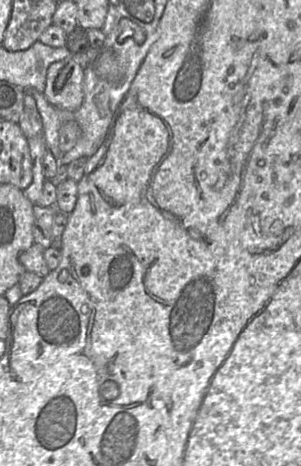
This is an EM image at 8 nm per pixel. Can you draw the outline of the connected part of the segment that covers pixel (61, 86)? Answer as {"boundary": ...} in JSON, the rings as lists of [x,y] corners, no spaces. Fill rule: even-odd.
{"boundary":[[[73,58],[51,64],[43,92],[46,100],[58,109],[76,111],[84,98],[83,74]]]}

